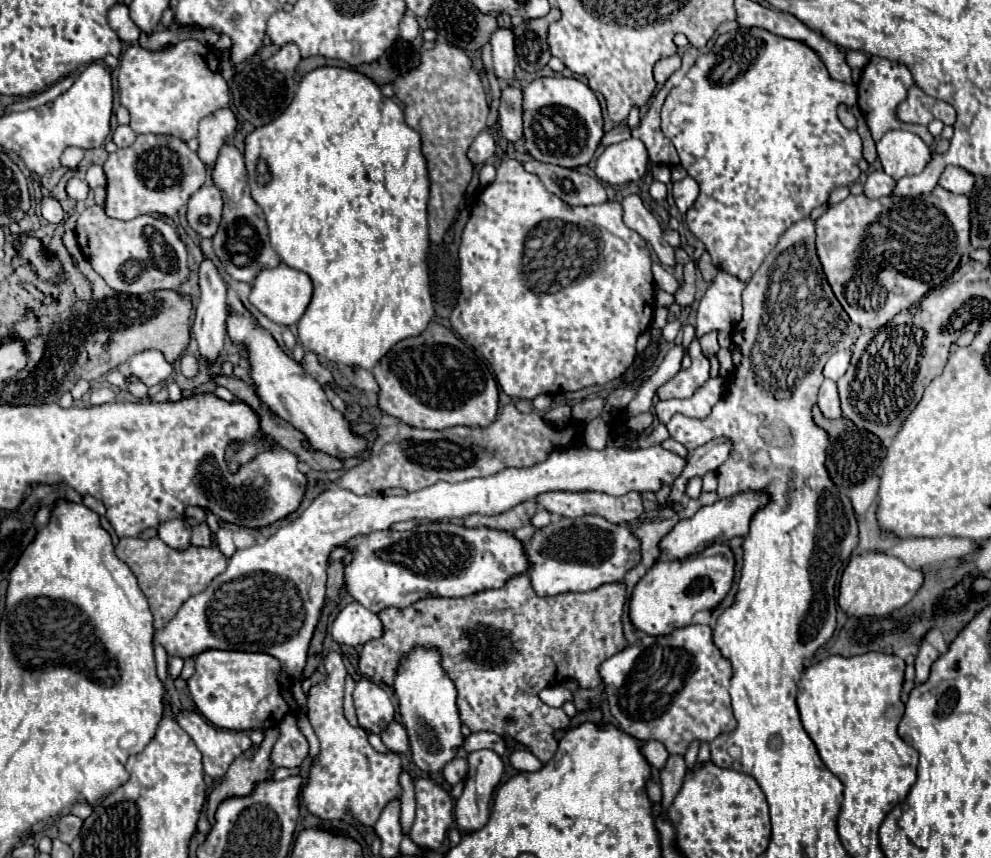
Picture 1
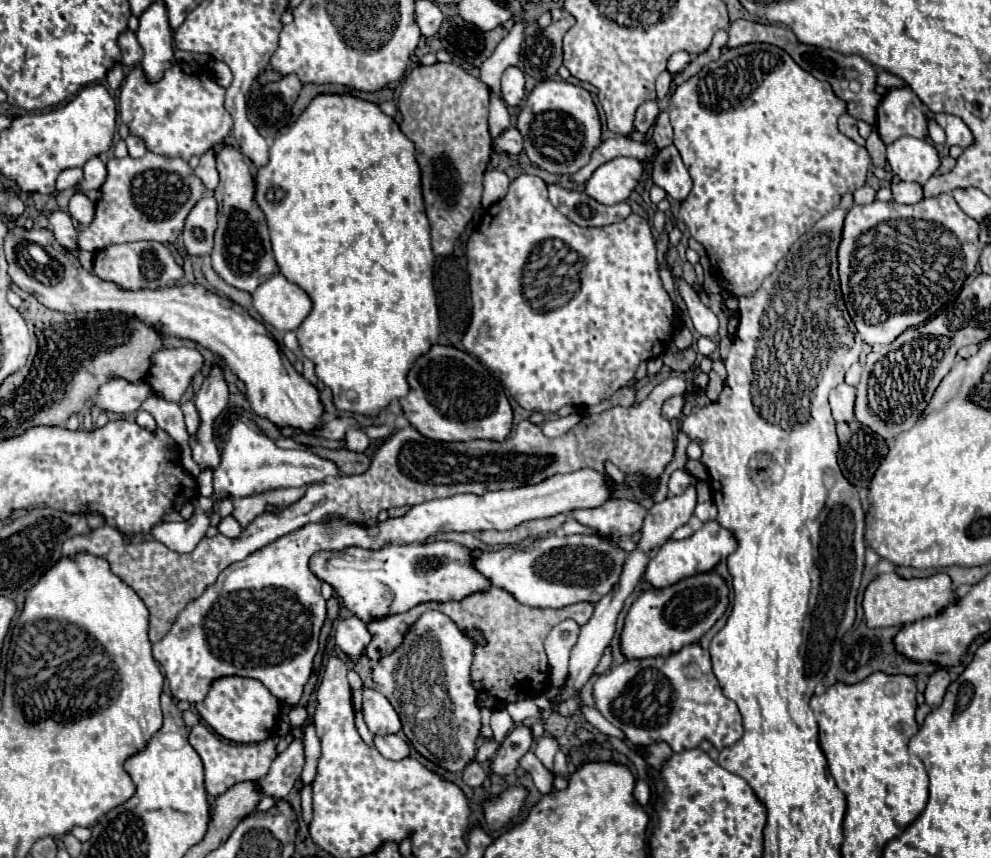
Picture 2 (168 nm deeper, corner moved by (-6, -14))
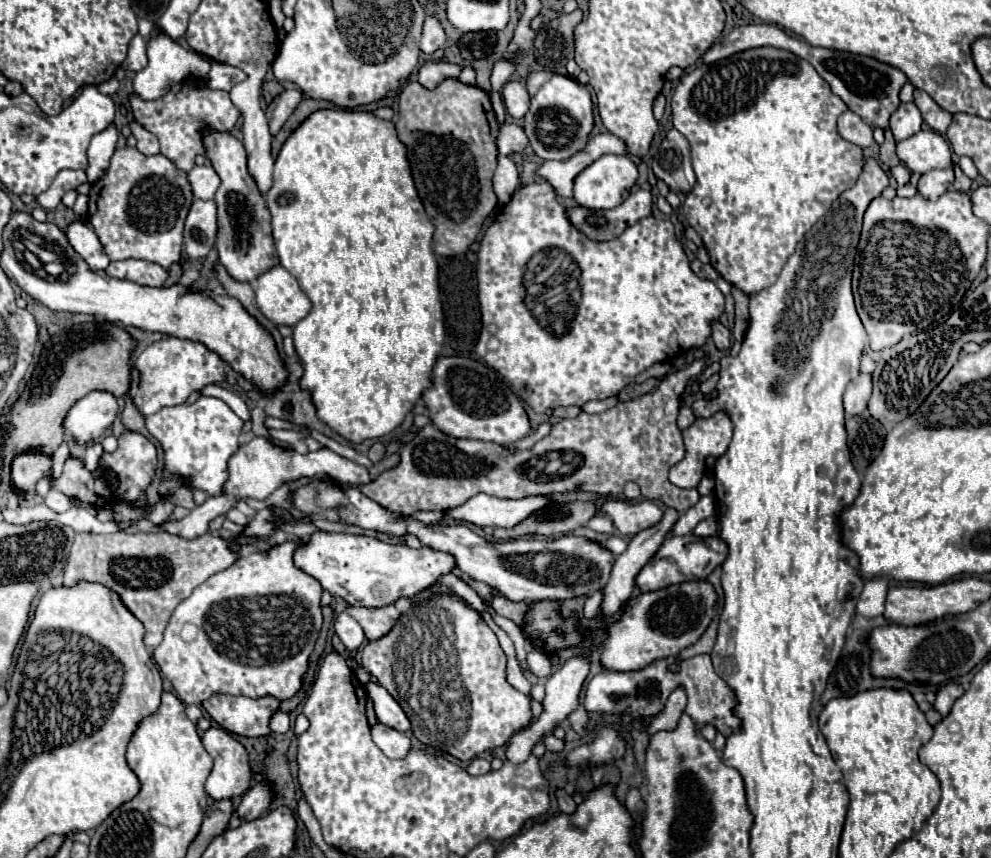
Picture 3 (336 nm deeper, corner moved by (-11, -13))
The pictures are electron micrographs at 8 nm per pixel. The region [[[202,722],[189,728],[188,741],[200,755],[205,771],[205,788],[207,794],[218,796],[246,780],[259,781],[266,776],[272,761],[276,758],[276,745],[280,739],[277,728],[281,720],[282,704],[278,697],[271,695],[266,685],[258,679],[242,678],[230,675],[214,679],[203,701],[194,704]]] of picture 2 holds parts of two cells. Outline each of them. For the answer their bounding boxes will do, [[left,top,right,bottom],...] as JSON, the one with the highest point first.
[[193,675,282,744],[188,722,280,796]]

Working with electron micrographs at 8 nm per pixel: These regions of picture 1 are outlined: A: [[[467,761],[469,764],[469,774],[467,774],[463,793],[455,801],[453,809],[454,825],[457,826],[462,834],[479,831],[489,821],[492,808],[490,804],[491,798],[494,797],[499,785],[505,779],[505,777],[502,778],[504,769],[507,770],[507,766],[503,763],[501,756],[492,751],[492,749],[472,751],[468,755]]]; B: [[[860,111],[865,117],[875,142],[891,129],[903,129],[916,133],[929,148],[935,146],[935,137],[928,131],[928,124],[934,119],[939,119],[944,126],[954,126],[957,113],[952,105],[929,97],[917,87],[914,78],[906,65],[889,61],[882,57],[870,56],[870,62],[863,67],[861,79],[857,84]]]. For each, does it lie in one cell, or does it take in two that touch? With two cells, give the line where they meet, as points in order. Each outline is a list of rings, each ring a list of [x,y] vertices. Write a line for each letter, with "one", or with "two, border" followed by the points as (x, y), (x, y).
A: one
B: two, border (914, 83), (896, 108), (896, 115), (905, 122), (926, 126)

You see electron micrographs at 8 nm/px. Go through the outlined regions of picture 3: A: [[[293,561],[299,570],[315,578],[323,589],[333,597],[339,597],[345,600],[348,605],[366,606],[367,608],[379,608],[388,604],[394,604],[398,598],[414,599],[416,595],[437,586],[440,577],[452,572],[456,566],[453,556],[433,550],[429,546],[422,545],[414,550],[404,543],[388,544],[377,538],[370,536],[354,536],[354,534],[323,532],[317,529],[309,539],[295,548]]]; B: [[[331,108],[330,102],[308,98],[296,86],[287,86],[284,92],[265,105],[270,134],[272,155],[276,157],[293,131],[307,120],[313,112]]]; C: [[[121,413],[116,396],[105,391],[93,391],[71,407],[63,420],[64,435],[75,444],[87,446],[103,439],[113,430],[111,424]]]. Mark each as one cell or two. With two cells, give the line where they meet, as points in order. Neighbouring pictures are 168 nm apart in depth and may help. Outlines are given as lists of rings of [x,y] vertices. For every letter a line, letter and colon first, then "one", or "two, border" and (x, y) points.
A: one
B: two, border (305, 97), (296, 106), (280, 129), (272, 136)
C: one

